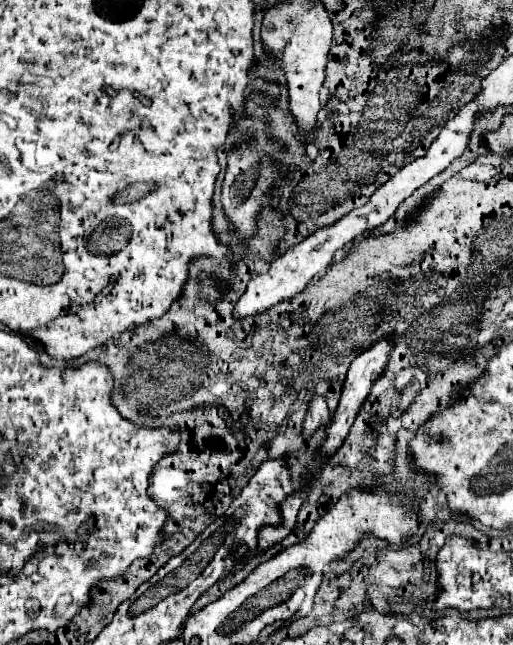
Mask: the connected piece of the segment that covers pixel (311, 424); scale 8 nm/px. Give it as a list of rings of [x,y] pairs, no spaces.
[[[313,395],[309,401],[309,409],[303,421],[303,437],[309,439],[317,429],[325,429],[331,423],[331,411],[327,407],[327,399],[323,395]]]

